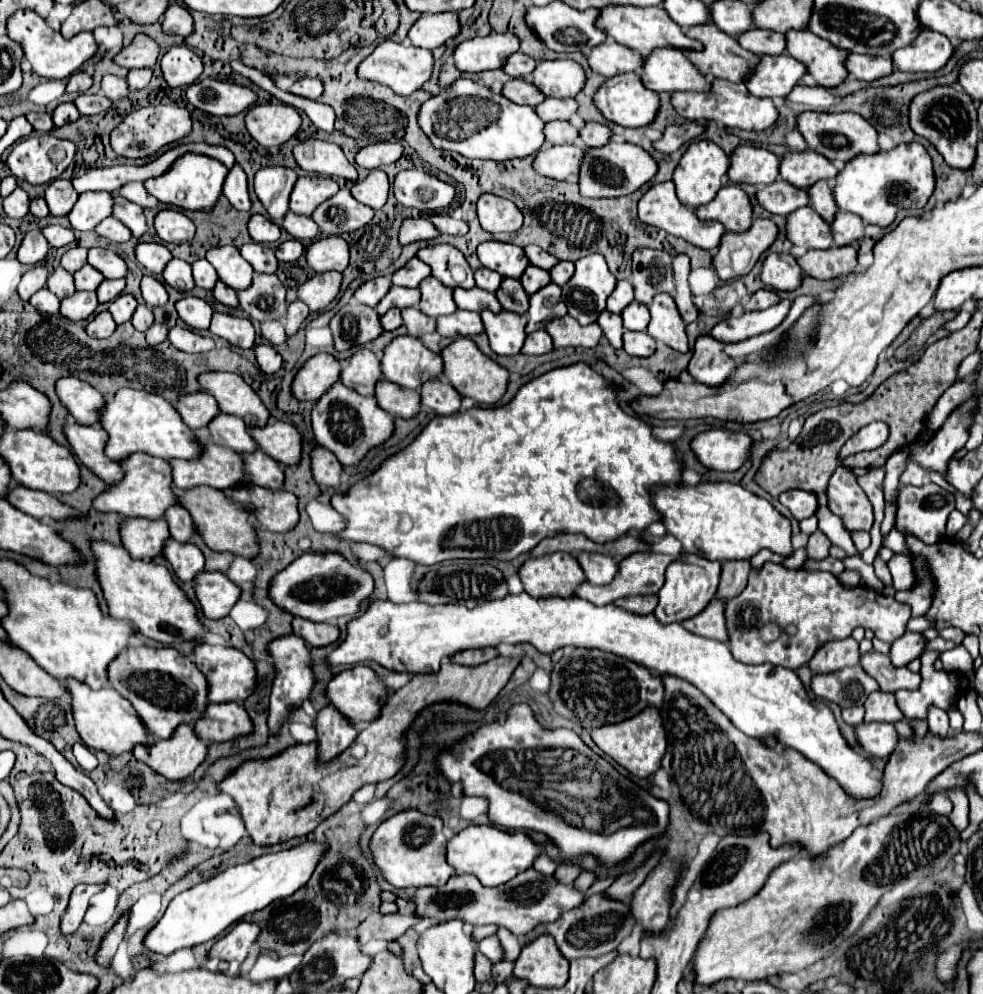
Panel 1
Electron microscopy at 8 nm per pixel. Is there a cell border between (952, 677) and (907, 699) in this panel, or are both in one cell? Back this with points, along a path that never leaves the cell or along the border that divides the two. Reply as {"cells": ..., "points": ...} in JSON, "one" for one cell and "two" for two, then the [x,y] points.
{"cells":"one","points":[[951,690],[940,697],[929,696],[914,704]]}

